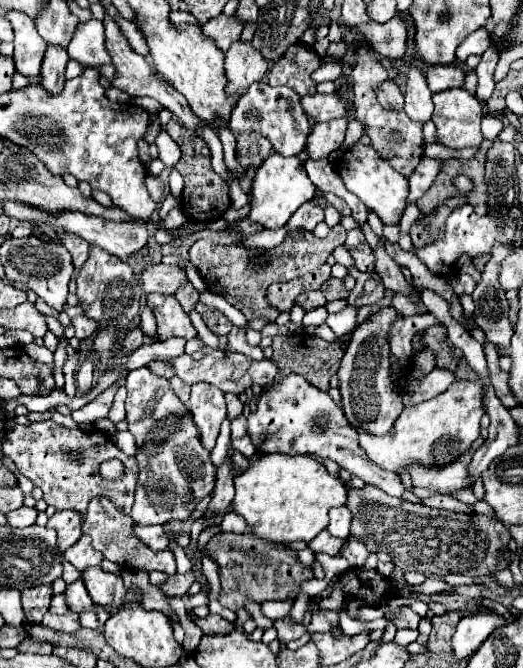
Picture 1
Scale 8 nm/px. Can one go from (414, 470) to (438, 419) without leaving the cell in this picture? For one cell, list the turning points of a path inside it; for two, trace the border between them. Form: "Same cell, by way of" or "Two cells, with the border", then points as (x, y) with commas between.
Two cells, with the border (406, 469), (414, 461), (437, 466), (450, 464), (459, 456), (465, 454), (466, 451), (469, 451), (473, 442), (480, 437)

